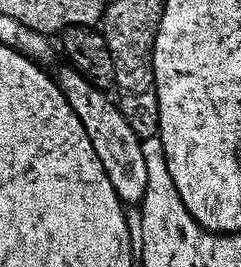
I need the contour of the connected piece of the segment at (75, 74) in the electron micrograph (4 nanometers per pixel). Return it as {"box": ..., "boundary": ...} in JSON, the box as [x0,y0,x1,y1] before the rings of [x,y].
{"box":[57,66,145,205],"boundary":[[[63,66],[57,75],[57,83],[69,106],[73,106],[73,114],[81,118],[81,126],[85,126],[85,134],[89,134],[89,142],[93,142],[93,154],[101,158],[101,166],[105,166],[105,174],[109,174],[109,182],[113,182],[115,193],[124,205],[142,204],[145,194],[143,142],[137,134],[133,134],[129,122],[125,122],[118,103],[104,89],[94,88],[80,72],[70,66]]]}

